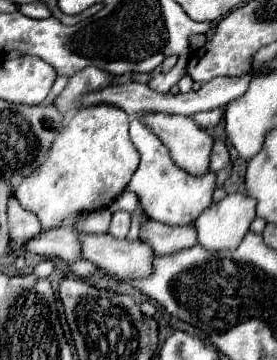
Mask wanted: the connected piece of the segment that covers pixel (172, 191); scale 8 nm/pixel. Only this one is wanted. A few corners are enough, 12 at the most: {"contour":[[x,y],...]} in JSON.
{"contour":[[137,118],[127,184],[151,220],[187,226],[211,206],[213,172],[175,166]]}

